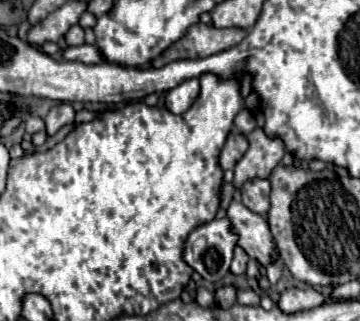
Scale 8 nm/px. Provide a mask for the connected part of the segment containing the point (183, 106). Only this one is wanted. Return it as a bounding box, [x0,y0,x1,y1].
[165,78,199,114]

